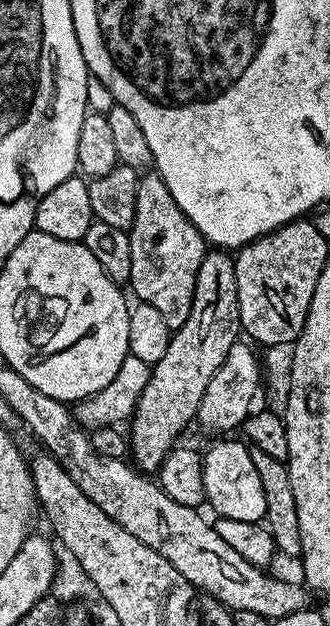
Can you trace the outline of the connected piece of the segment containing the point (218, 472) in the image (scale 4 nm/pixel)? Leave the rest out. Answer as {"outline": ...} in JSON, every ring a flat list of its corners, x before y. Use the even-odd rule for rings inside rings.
{"outline":[[233,437,218,439,221,440,203,451,203,489,208,506,213,506,223,519,261,523,265,518,267,500,263,497,263,481,259,481,249,447,244,442,236,443]]}

